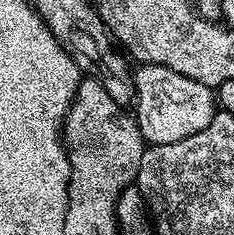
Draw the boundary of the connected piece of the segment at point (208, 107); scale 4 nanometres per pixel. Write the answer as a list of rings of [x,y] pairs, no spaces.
[[[144,64],[133,69],[134,101],[132,115],[147,145],[171,144],[180,138],[192,138],[212,122],[216,111],[216,96],[208,86],[168,70],[168,66]]]

